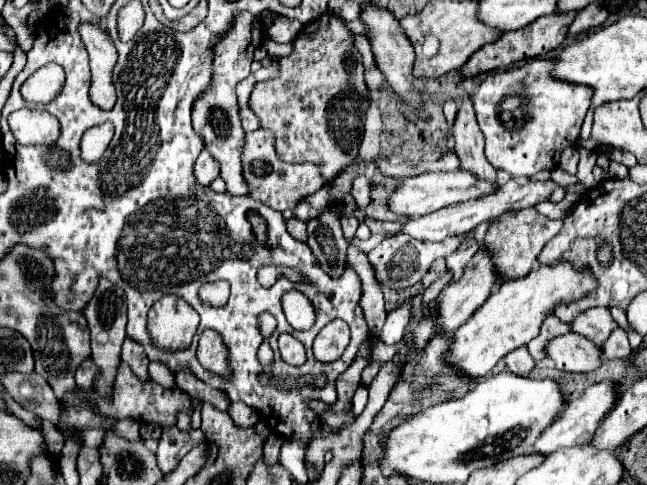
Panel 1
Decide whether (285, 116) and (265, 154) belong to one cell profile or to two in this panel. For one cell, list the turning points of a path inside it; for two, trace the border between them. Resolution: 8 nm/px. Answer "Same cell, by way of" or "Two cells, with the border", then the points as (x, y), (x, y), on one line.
Two cells, with the border (260, 129), (269, 130), (269, 133), (273, 134), (277, 155), (284, 162), (292, 164), (311, 162), (319, 168), (321, 177), (325, 180), (325, 185)

